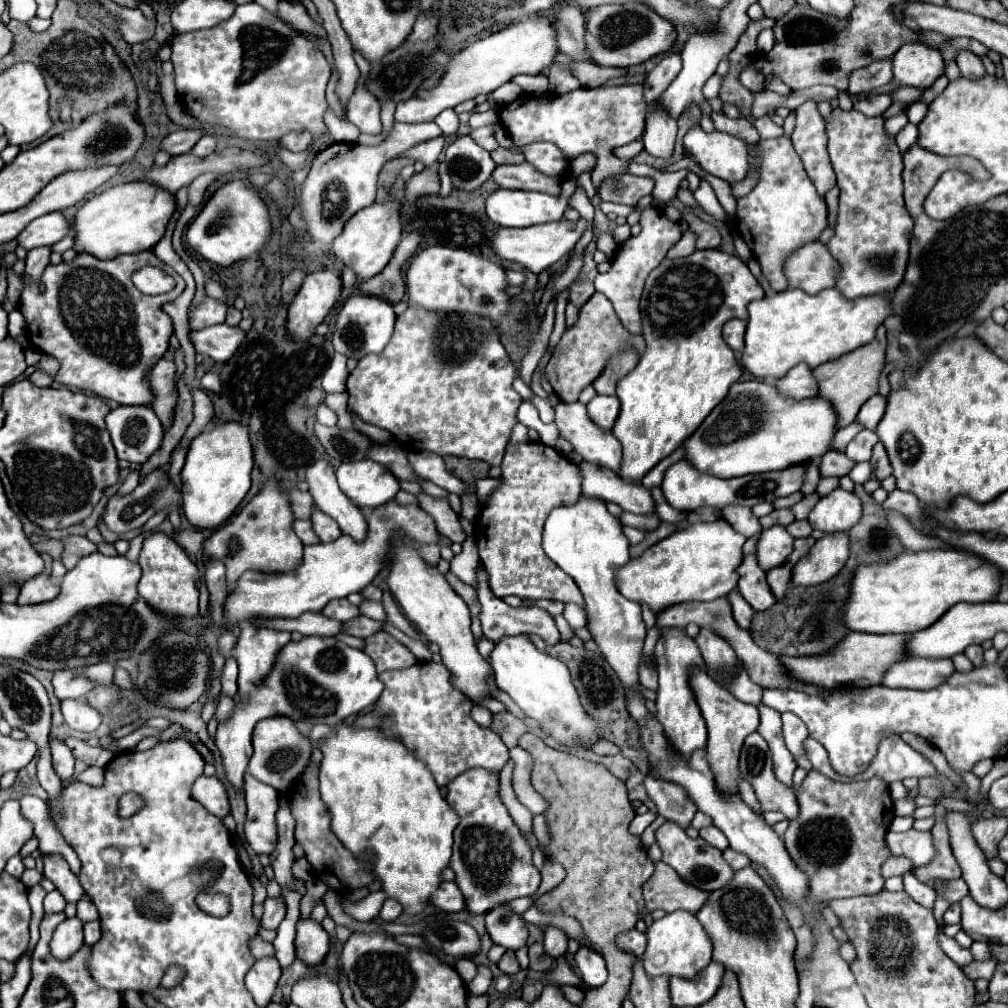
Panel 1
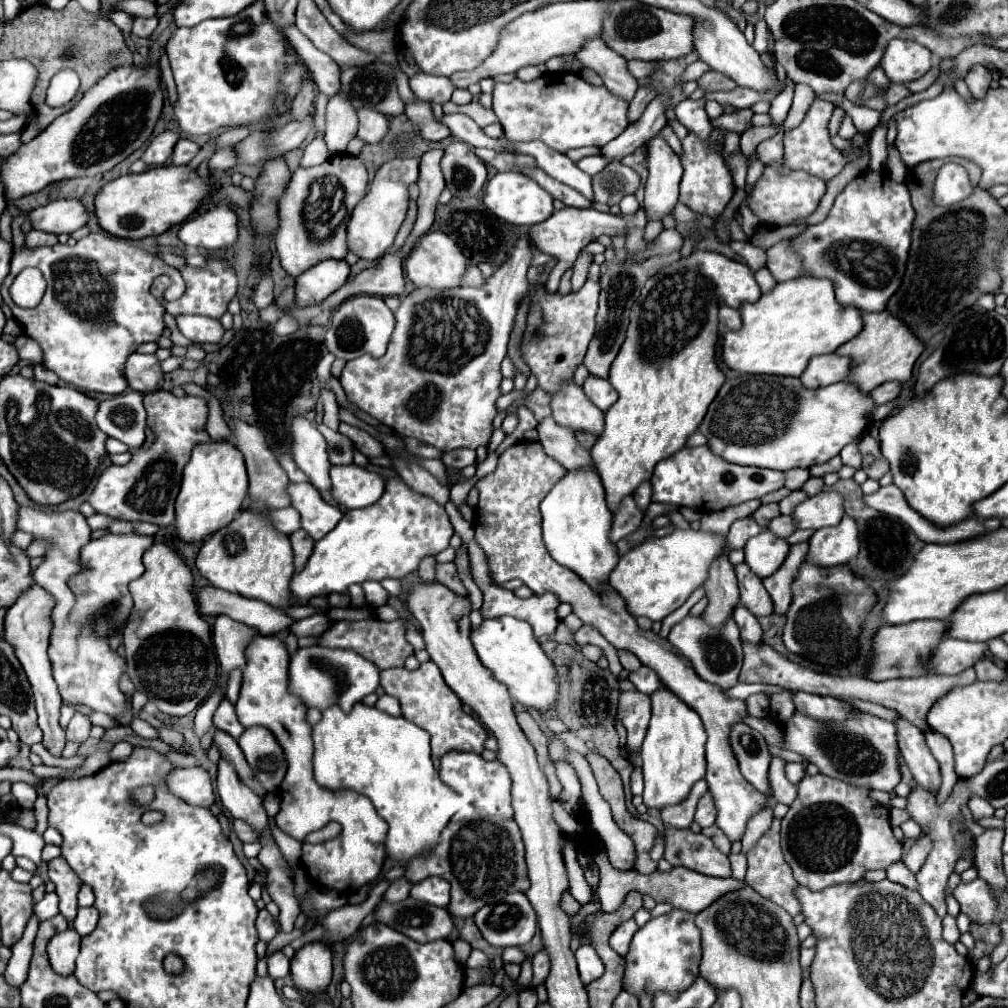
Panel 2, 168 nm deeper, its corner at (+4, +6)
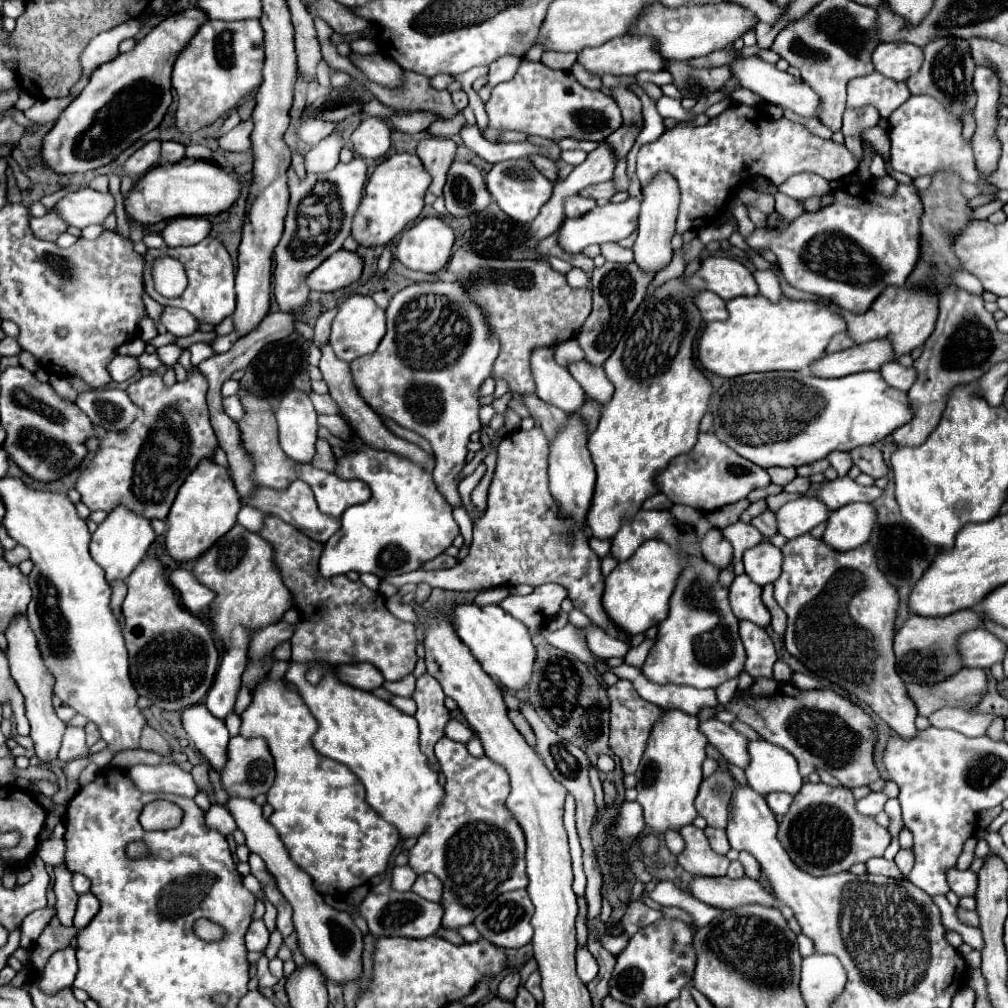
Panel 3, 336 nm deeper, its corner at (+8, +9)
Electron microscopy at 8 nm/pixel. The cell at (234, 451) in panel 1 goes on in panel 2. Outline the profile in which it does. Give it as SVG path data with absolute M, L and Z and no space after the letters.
M209 442L197 444L193 456L183 472L179 496L175 500L175 530L183 542L203 542L207 536L231 524L247 494L247 472L241 452L231 442Z

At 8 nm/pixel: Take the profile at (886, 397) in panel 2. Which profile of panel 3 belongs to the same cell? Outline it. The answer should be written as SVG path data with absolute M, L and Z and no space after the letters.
M891 361L891 363L887 363L885 367L881 367L881 377L887 381L889 387L907 393L907 389L913 385L917 373L915 373L913 367L907 369L907 367L903 367L901 363Z

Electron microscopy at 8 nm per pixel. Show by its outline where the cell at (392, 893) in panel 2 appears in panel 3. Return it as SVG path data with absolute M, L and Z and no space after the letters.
M405 865L405 867L395 867L393 869L393 879L391 879L391 887L395 891L409 891L413 881L417 879L417 875Z

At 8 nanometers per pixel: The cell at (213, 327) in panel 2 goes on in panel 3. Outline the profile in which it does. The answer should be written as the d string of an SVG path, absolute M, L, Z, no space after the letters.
M165 307L159 323L163 323L167 331L171 331L177 337L187 337L199 331L199 321L191 313L185 313L185 309L177 307Z

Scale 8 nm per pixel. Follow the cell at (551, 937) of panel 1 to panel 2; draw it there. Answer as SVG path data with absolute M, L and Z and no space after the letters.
M541 950L533 956L533 988L543 984L547 974L549 974L549 958L547 958L547 952Z

